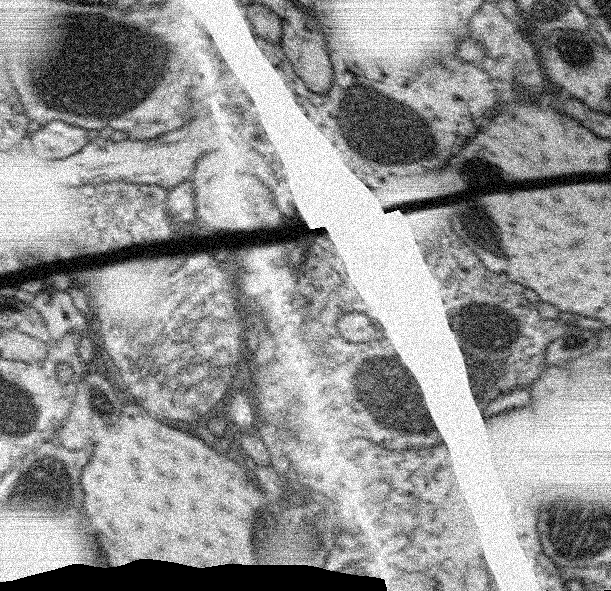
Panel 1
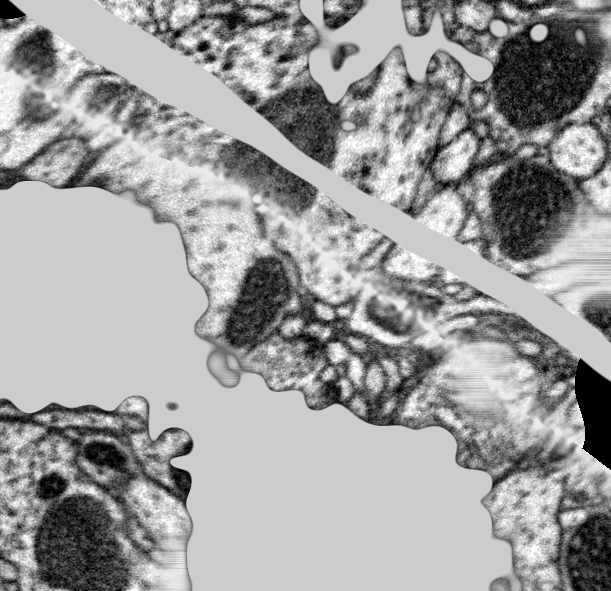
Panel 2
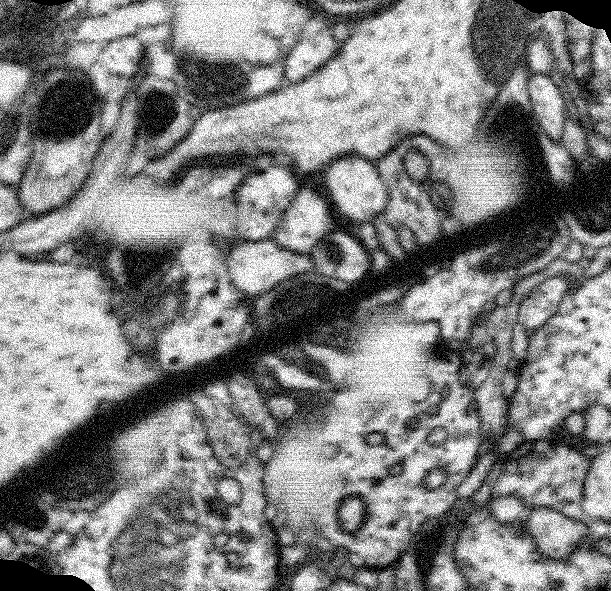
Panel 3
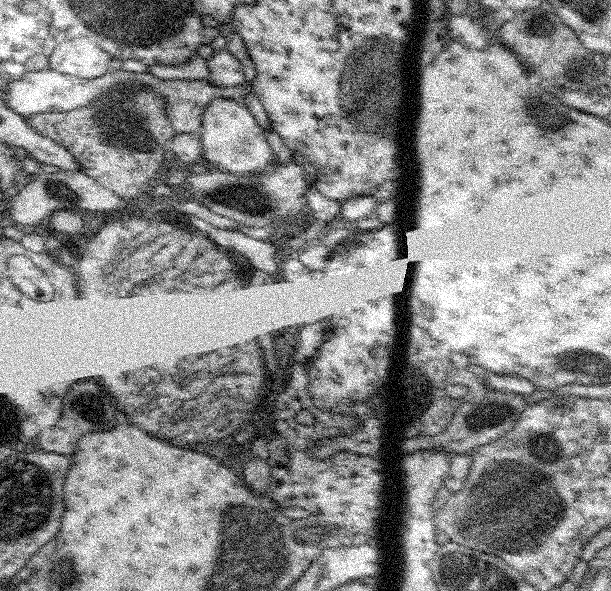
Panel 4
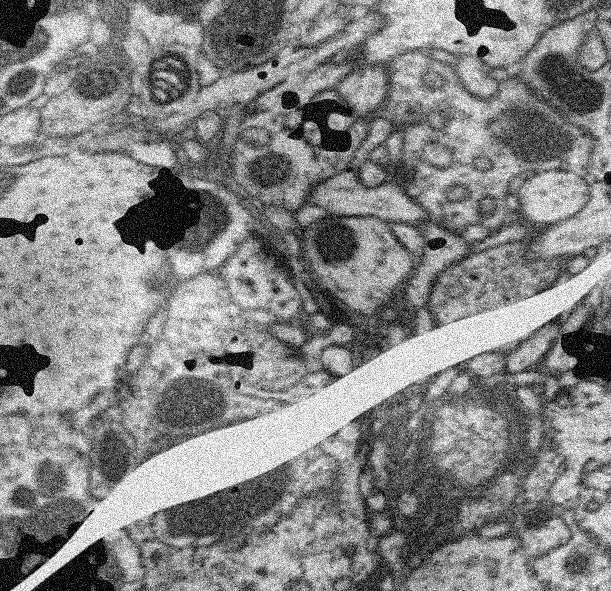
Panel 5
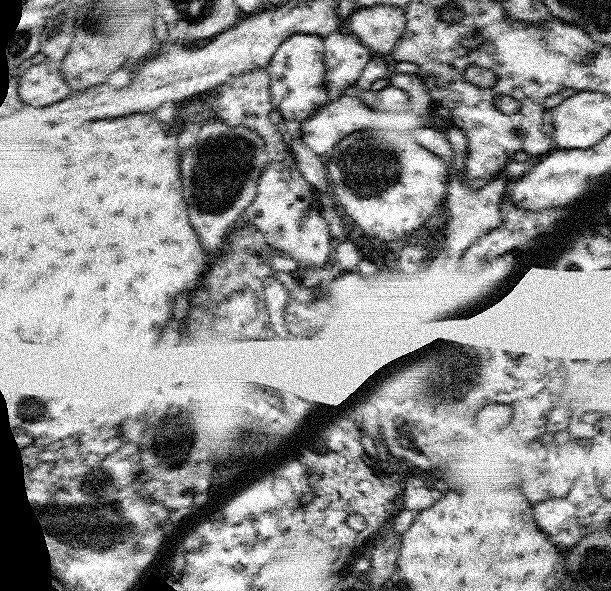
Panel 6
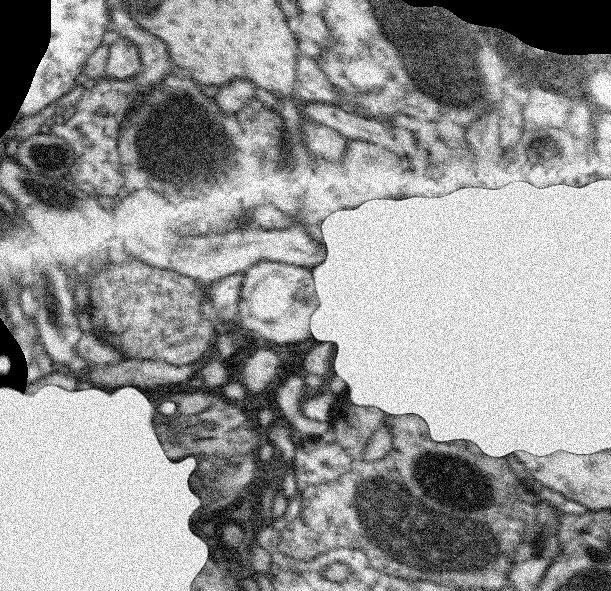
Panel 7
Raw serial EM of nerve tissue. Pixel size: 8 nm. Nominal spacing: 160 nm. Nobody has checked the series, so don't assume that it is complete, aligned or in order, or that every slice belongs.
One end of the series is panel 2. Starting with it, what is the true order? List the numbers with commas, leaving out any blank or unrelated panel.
2, 4, 1, 7, 5, 6, 3

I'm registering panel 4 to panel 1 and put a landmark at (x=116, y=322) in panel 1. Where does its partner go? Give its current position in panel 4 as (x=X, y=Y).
(x=112, y=286)

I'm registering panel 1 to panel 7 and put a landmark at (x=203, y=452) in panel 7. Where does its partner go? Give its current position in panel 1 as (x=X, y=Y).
(x=184, y=319)

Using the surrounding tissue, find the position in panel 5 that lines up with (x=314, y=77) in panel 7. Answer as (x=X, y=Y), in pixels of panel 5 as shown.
(x=382, y=12)

